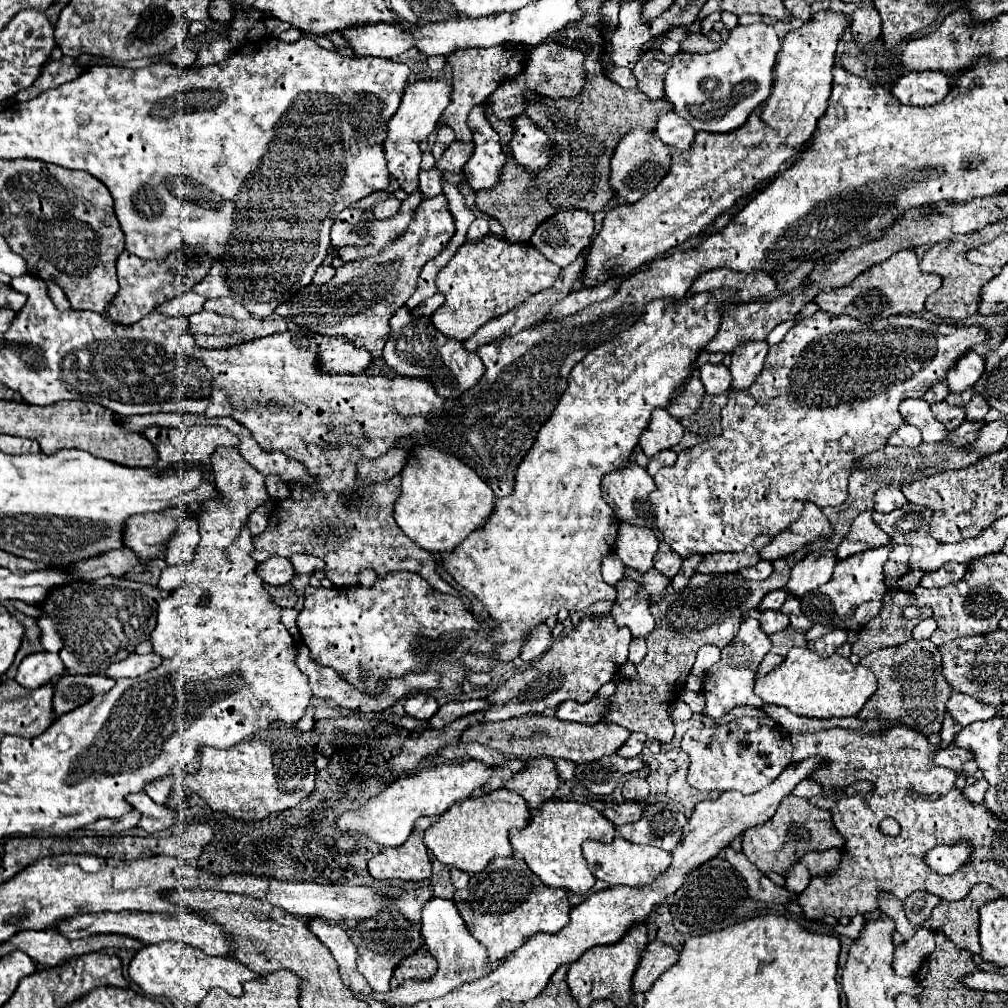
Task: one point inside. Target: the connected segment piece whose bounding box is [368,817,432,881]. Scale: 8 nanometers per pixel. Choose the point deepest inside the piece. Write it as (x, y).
(410, 862)

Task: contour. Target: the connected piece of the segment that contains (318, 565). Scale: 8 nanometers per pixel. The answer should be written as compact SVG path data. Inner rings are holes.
M304 553L292 555L290 563L294 565L296 575L312 575L312 573L324 569L324 561L322 559L314 557L314 555L304 555Z

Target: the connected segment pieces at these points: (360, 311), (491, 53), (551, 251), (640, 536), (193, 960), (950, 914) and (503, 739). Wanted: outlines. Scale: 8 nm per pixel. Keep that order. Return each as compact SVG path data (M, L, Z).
M440 193L424 199L410 221L410 227L406 227L406 231L390 243L390 247L384 247L378 255L364 261L358 259L344 263L338 273L324 283L324 287L304 287L290 301L282 303L276 309L276 315L322 335L346 337L354 345L370 351L374 359L380 359L382 347L390 333L388 319L414 295L422 267L446 247L454 231L454 217L450 215L446 195Z
M496 45L496 47L488 47L488 49L472 47L472 49L452 51L448 55L448 63L452 67L452 87L454 87L454 91L452 91L452 103L446 107L444 115L440 117L438 127L448 125L450 129L454 129L456 139L470 141L472 131L468 129L468 123L466 123L470 109L478 103L482 103L502 81L518 77L520 71L524 69L526 57L524 57L522 51L516 51L514 47L508 49L504 45Z
M562 211L534 231L530 245L564 269L590 247L592 237L594 219L588 211Z
M622 523L618 529L618 537L616 537L616 553L622 559L624 567L630 567L634 571L642 571L646 573L648 569L654 567L652 559L654 553L658 551L658 539L654 535L652 529L648 527L634 527L634 525L626 525Z
M168 941L158 945L142 947L132 963L130 963L130 979L146 993L146 995L166 995L174 999L184 999L190 1003L200 1003L206 993L214 987L222 987L234 997L242 995L242 985L250 979L256 979L254 971L242 967L234 957L210 957L204 951L198 951L190 945Z
M976 885L962 901L948 903L942 901L934 907L930 919L922 927L930 931L942 931L958 949L968 949L970 953L980 953L978 945L978 909L986 901L1002 897L990 885Z
M526 715L518 719L506 719L496 723L480 723L464 733L464 743L480 741L492 749L498 749L516 757L562 757L574 763L590 763L604 755L614 755L618 747L630 737L630 731L614 725L614 723L598 723L598 725L582 725L572 721L562 721L546 715Z

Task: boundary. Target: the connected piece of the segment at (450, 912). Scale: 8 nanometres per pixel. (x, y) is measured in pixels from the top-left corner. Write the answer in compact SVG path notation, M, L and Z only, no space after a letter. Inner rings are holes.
M432 897L424 909L422 909L422 935L426 939L428 951L432 955L436 955L438 961L438 973L424 983L416 983L416 981L406 981L402 983L402 987L388 991L388 993L372 993L374 999L386 1003L388 1007L406 1007L406 1005L414 1005L420 1003L422 999L434 999L434 997L442 997L448 991L454 991L456 987L474 981L482 975L486 975L490 969L498 967L498 963L488 963L488 951L486 947L482 947L466 929L466 925L462 923L462 917L458 915L454 901L450 899L440 899L440 897Z

